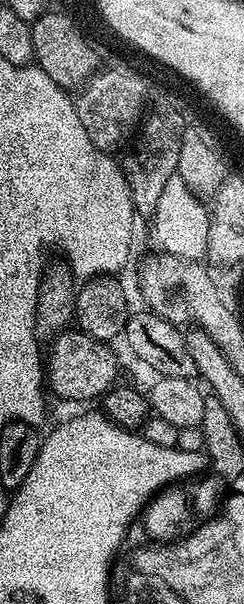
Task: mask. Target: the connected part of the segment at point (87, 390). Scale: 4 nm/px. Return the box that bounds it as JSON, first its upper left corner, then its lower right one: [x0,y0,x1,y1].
[46,329,117,403]

